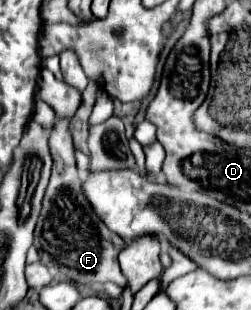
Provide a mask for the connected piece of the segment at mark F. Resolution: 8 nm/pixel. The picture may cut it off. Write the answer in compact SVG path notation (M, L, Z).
M68 118L58 120L50 134L48 144L54 166L44 194L38 226L34 232L34 246L44 266L64 274L74 284L94 286L114 282L118 286L126 286L126 278L122 276L118 266L118 254L126 246L126 242L96 216L92 204L82 192L82 180L76 172L74 146L68 132L68 122Z

